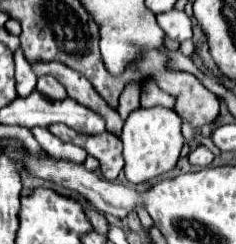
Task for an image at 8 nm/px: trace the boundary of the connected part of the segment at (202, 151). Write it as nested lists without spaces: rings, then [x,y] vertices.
[[[198,145],[198,147],[188,155],[190,165],[196,165],[196,167],[208,167],[208,165],[212,163],[212,159],[214,159],[214,155],[212,155],[206,147],[202,147],[202,145]]]

